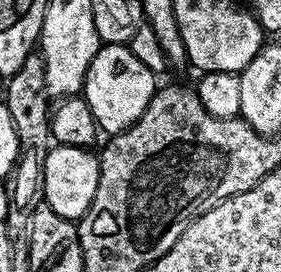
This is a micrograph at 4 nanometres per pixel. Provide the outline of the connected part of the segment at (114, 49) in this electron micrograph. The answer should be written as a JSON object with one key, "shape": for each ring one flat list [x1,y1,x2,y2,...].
{"shape":[[102,44,88,66,84,98,103,133,128,130,144,114,156,91,156,74,125,44]]}

